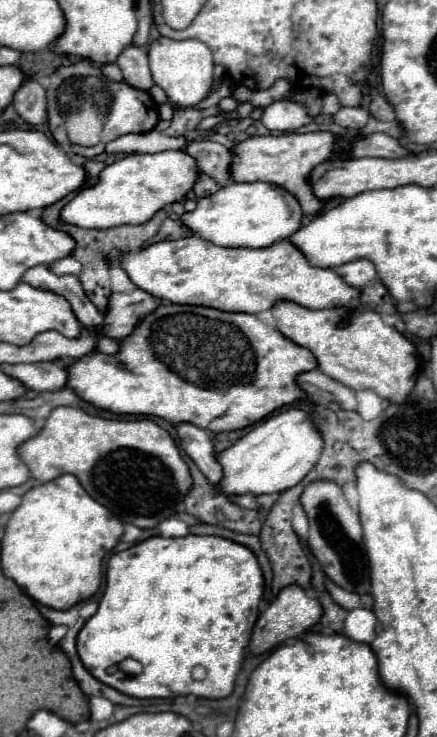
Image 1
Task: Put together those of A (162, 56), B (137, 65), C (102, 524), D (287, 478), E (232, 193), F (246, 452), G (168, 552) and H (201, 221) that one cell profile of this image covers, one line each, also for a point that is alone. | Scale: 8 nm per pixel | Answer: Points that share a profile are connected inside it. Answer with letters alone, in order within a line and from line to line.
A
B
C
D F
E H
G

